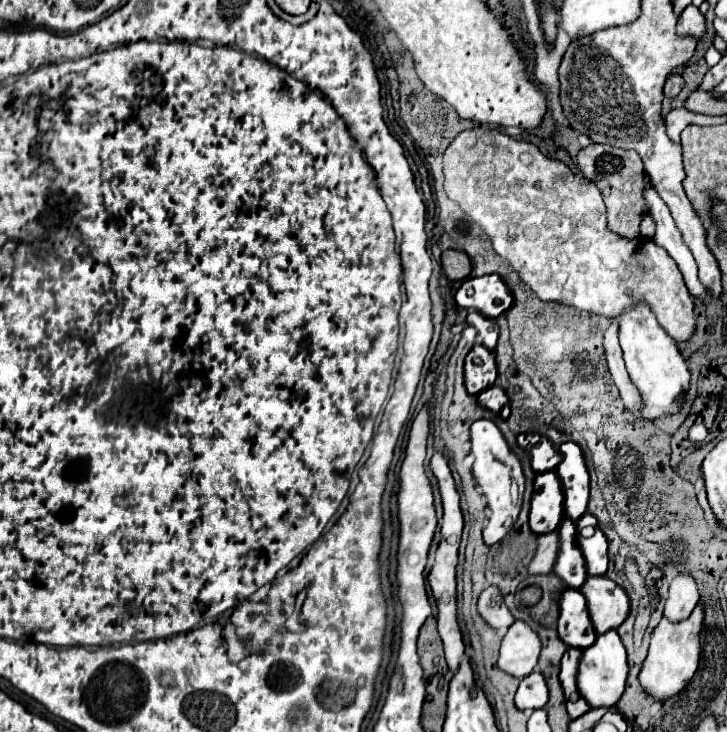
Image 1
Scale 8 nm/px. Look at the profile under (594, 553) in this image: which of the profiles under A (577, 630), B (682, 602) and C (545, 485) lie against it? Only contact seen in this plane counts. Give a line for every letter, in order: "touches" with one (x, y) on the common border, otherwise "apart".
A: apart
B: apart
C: apart

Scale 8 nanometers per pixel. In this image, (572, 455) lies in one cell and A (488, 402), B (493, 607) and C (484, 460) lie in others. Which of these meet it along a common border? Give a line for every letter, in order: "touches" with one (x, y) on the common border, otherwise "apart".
A: apart
B: apart
C: apart

